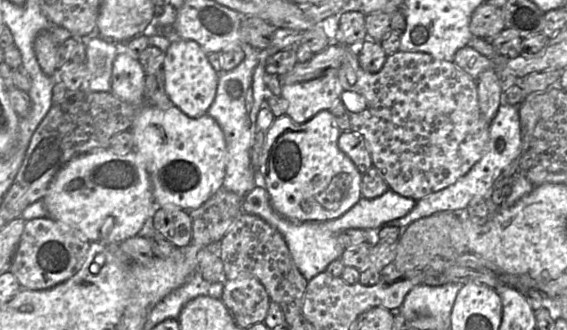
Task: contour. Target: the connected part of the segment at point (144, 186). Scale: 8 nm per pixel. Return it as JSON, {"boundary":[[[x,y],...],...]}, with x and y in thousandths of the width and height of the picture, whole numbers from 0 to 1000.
{"boundary":[[[194,448],[171,452],[122,488],[92,545],[79,597],[85,655],[122,685],[159,733],[213,736],[249,709],[275,633],[263,527],[242,464],[206,464]]]}

